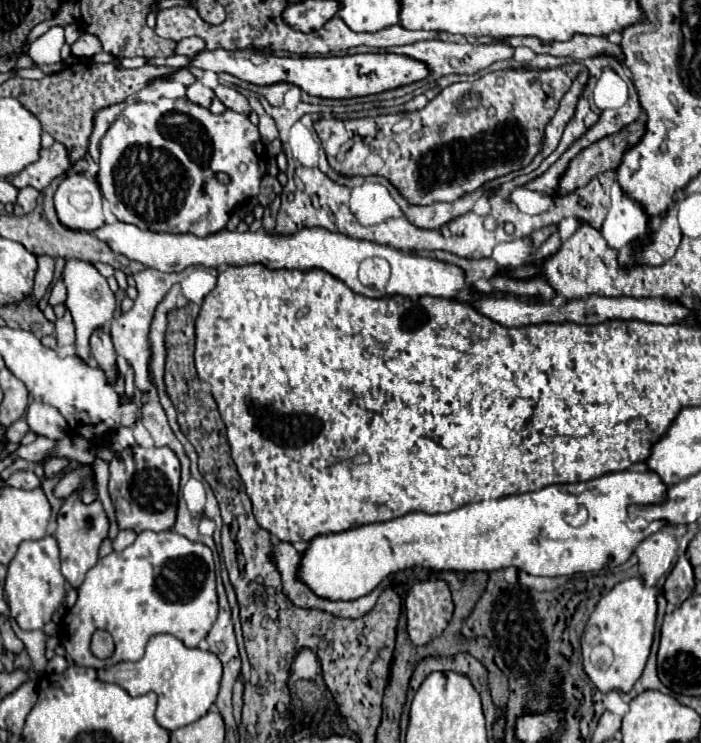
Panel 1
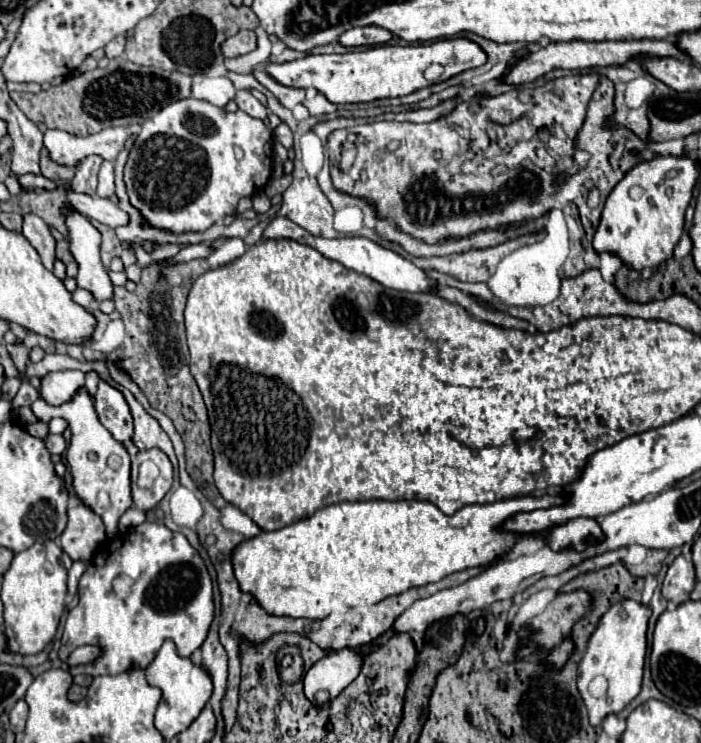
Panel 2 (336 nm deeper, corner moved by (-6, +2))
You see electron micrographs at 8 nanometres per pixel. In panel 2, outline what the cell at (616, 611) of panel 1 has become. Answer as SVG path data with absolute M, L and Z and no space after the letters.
M620 600L600 618L590 636L586 654L578 666L578 690L586 702L592 726L600 726L604 716L624 710L640 694L650 614L652 610L636 600Z

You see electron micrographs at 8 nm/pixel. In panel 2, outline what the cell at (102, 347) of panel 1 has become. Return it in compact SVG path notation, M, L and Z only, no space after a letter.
M104 380L98 382L98 392L94 394L94 406L98 412L98 418L106 430L118 440L126 442L132 438L134 424L132 424L132 414L130 406L126 404L124 396L120 390L112 388Z

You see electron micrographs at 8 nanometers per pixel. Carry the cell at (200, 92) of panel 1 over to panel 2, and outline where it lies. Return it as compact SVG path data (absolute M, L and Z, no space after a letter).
M226 76L218 78L198 78L192 84L192 96L198 100L206 100L214 106L226 106L236 94L234 84Z

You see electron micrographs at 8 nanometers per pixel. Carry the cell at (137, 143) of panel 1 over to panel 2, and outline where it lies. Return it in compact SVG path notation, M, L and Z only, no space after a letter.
M184 98L164 106L154 118L142 124L124 166L124 184L130 204L140 212L142 224L172 234L202 232L224 216L236 212L240 198L258 192L258 176L262 176L262 190L272 174L272 130L258 118L238 110L234 114L218 108L206 100Z

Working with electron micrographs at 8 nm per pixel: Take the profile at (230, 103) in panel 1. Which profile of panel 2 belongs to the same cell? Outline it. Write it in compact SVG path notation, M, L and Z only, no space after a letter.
M238 90L234 102L238 104L240 110L244 110L246 114L250 114L252 118L266 120L266 116L268 116L268 110L266 110L266 108L264 108L264 106L262 106L262 104L248 92L248 90Z

